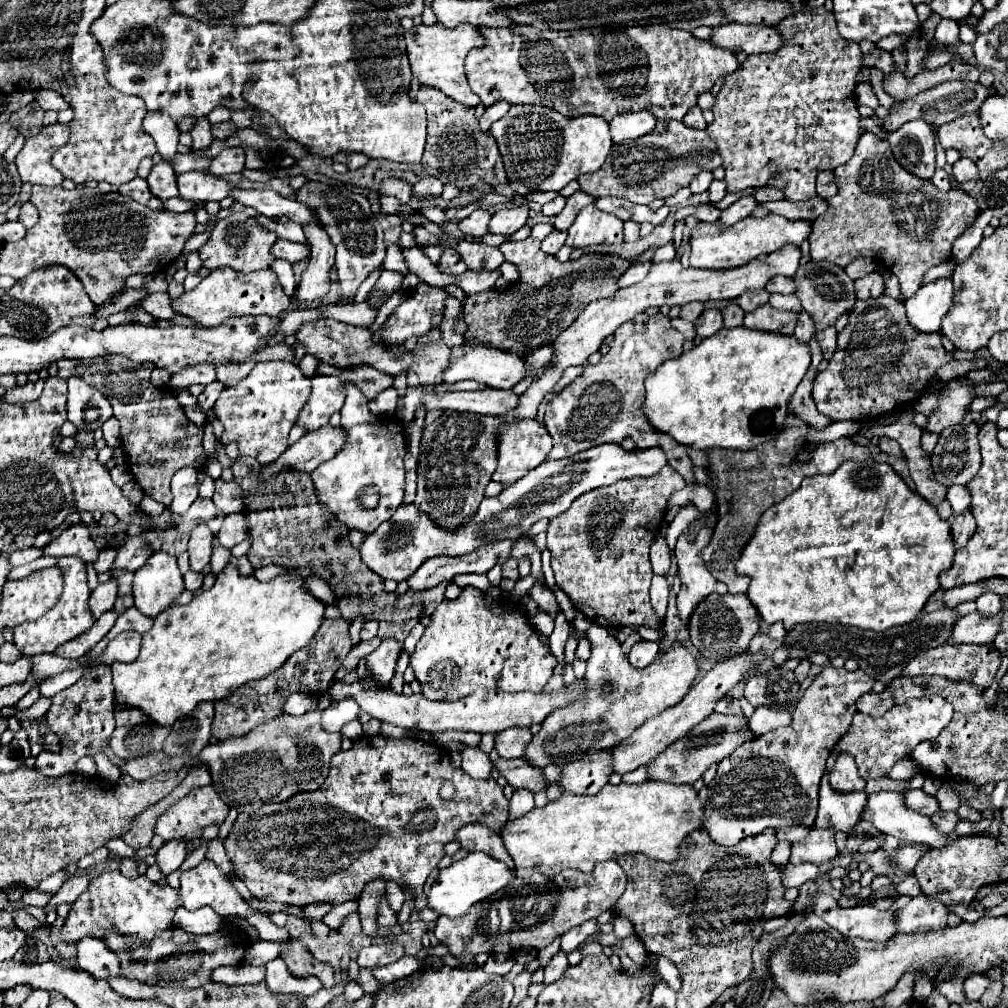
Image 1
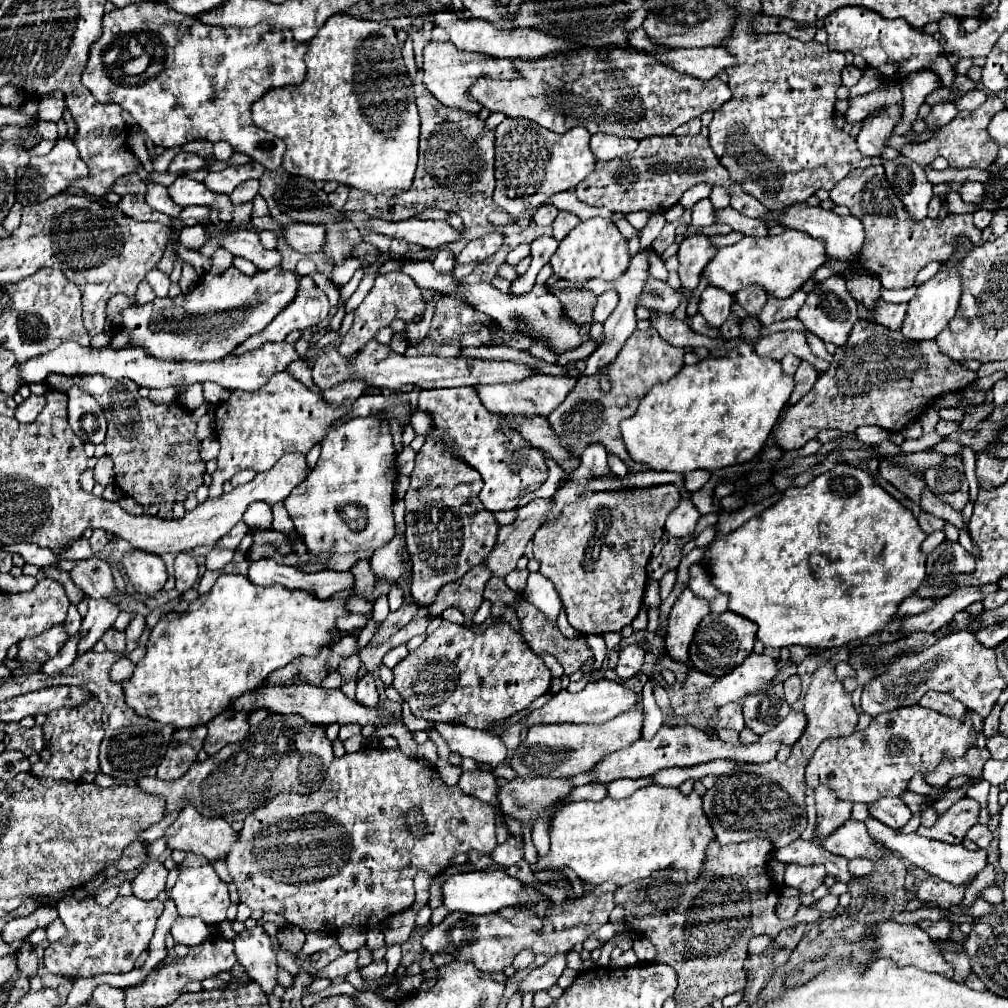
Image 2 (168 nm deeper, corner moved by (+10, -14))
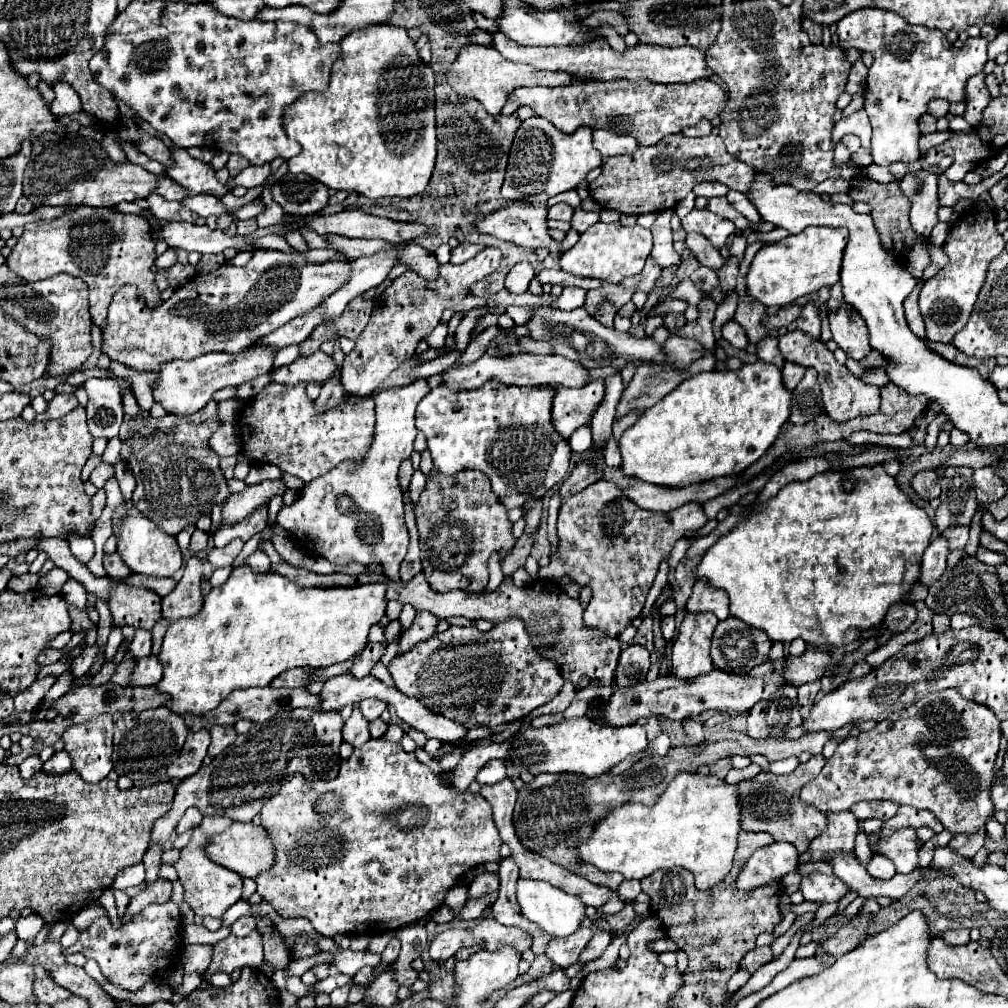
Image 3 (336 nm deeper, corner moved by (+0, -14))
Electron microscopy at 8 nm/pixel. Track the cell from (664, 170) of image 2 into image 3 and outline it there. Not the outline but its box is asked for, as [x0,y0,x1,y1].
[589,133,755,215]

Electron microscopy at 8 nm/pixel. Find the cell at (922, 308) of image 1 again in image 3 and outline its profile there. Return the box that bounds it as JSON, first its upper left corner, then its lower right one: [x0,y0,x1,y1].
[919,207,1005,343]

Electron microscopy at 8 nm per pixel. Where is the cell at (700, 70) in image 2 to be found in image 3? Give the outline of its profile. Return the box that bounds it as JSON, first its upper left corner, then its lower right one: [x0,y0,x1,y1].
[491,33,711,83]

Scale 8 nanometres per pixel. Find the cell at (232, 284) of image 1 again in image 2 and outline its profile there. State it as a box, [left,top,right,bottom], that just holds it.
[121,267,299,361]

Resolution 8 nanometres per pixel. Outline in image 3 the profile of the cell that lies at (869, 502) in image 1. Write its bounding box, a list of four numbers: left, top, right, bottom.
[697,465,933,647]

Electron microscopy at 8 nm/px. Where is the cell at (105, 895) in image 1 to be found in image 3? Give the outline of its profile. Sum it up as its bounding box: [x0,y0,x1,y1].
[63,901,181,991]

